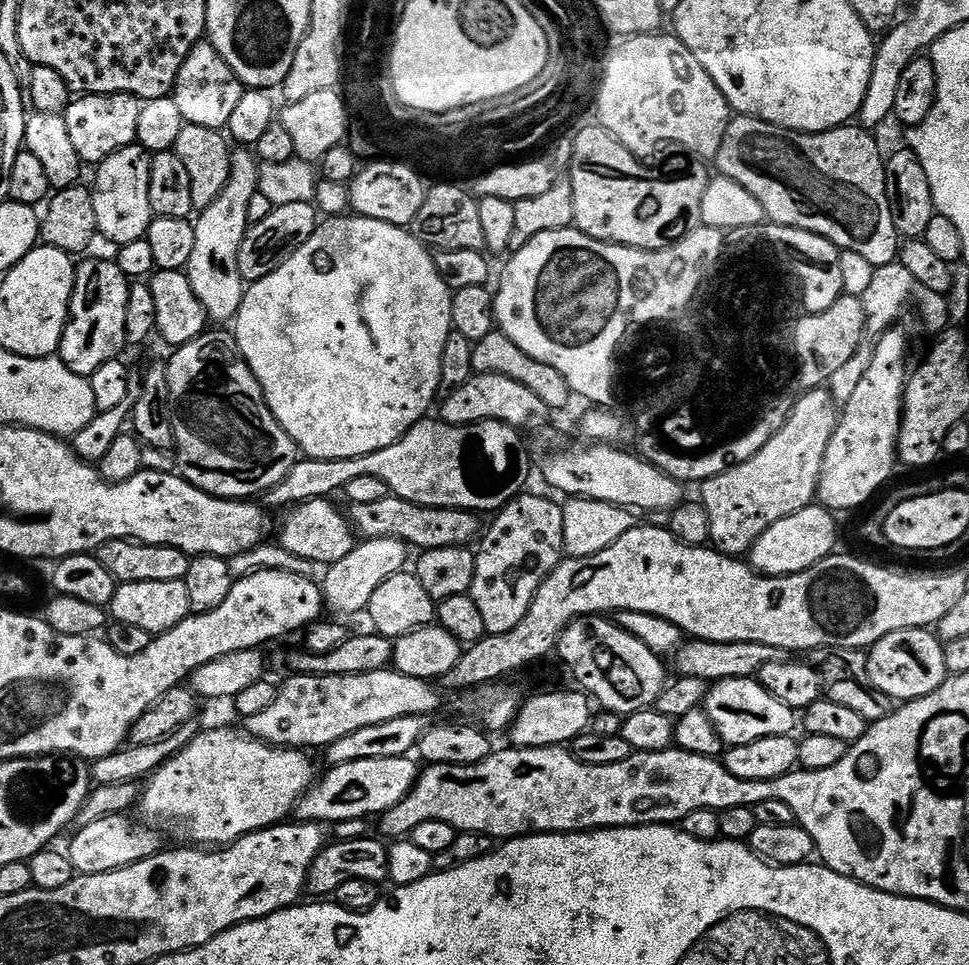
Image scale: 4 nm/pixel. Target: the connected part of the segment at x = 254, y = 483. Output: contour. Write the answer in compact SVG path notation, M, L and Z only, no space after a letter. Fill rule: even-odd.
M212 331L186 342L166 360L168 398L176 435L174 464L179 475L198 490L221 496L223 500L248 500L269 492L290 474L298 459L298 449L268 408L264 391L236 347L235 335Z

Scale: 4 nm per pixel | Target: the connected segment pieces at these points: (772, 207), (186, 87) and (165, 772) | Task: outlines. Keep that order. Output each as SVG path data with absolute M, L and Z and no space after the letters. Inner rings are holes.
M737 115L728 121L726 138L722 138L722 146L714 157L714 164L720 167L718 169L719 175L738 182L738 186L746 186L746 190L750 190L750 194L754 194L754 198L758 198L758 202L762 202L765 217L771 223L794 226L818 234L829 240L835 248L854 254L862 254L862 258L867 258L875 268L878 268L898 260L902 240L894 226L894 218L890 218L890 202L886 198L886 174L884 173L886 160L883 155L880 157L880 148L876 145L876 140L872 136L874 135L871 131L860 126L841 126L832 128L829 132L785 132L783 128L762 122L753 116Z
M201 42L190 50L186 62L182 62L182 70L178 70L174 99L178 102L178 110L182 110L185 124L224 130L245 90L244 83L234 74L234 70L230 70L212 43Z
M212 728L209 732L201 731L181 752L177 752L172 759L166 761L151 776L147 777L146 783L143 785L145 788L142 788L142 795L138 800L139 810L144 811L144 816L148 819L145 821L151 822L161 829L169 828L180 839L177 841L195 842L200 846L227 846L246 834L257 832L263 828L272 828L276 824L287 821L293 815L294 809L300 803L304 793L312 787L317 779L318 771L316 772L311 758L308 757L311 755L298 748L277 748L275 744L265 744L264 741L256 739L255 736L249 736L243 731L240 732L235 732L232 728Z

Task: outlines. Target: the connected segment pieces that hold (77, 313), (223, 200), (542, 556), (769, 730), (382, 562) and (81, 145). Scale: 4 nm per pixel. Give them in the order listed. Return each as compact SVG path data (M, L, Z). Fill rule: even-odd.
M115 259L84 260L76 265L74 294L68 311L69 322L64 327L58 358L74 374L91 378L94 370L117 359L126 348L126 298L130 277L122 274Z
M237 147L232 153L226 188L222 190L222 194L218 194L218 200L209 208L203 209L194 220L194 254L190 254L186 271L190 286L194 286L194 294L198 294L198 302L202 302L208 319L212 322L231 321L242 306L246 281L238 270L238 246L250 227L246 218L246 206L250 206L250 198L254 198L254 194L259 192L260 167L255 155L247 147Z
M521 494L511 500L507 506L495 513L492 525L484 536L484 545L476 552L476 569L470 595L474 606L482 614L482 622L489 636L506 634L526 618L530 610L530 602L534 602L534 594L538 594L538 586L542 586L550 573L559 566L564 550L564 510L558 503L547 500L544 496L528 496Z
M730 678L715 681L707 689L702 705L703 712L713 723L714 730L725 745L749 744L758 738L771 736L792 736L798 728L797 709L778 702L770 690L766 690L756 678Z
M378 538L377 540L364 540L353 547L342 562L334 562L327 565L328 572L322 579L322 591L324 594L324 606L329 613L337 612L337 617L348 618L355 612L363 613L368 607L370 598L374 598L374 590L386 582L396 572L405 571L408 560L409 545L403 540L394 538Z
M130 94L77 95L62 115L74 150L78 150L81 165L99 166L110 154L137 143L138 114L141 107L140 99Z

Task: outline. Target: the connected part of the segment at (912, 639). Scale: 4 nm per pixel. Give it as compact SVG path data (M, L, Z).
M907 628L886 634L866 652L868 680L876 692L886 694L894 702L926 698L950 678L946 670L944 644L935 631L926 628Z

